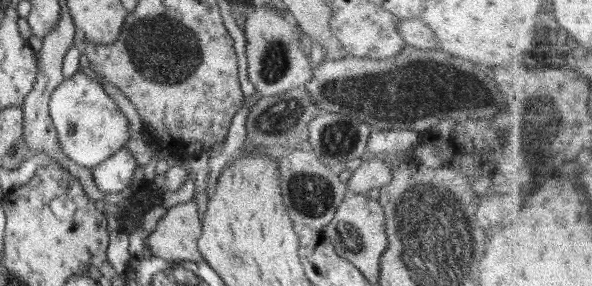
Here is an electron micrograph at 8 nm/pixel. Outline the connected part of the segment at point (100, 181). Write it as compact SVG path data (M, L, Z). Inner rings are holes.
M127 148L108 157L94 169L94 181L105 194L111 193L128 193L137 163L132 155L132 151Z

